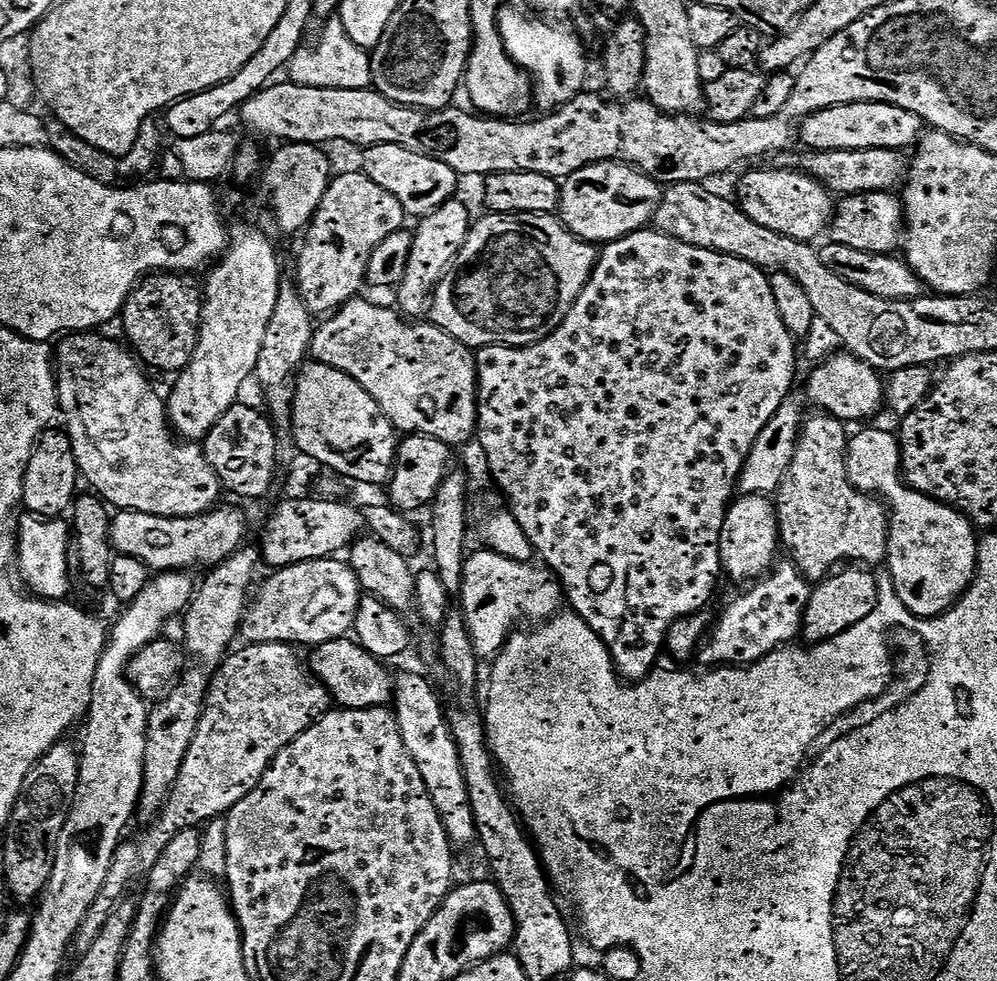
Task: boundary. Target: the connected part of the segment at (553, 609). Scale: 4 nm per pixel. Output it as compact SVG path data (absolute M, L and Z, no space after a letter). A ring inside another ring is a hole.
M491 550L479 551L474 553L473 556L471 553L464 561L464 579L460 582L458 599L464 603L462 615L470 630L470 638L477 657L481 661L488 659L488 661L491 661L499 656L500 651L504 648L504 643L512 635L514 626L516 626L512 624L524 619L536 620L532 622L544 622L561 611L562 589L559 580L547 567L539 566L540 568L535 568L535 563L511 560Z

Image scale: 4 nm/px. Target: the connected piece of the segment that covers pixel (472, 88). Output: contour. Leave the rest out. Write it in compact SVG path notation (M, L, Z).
M480 6L472 9L472 49L468 55L468 65L464 68L464 78L462 81L463 91L468 91L467 103L471 105L477 113L483 114L489 118L504 118L509 115L508 112L515 106L519 100L524 100L533 95L534 84L530 79L528 72L512 60L510 54L507 53L506 46L500 36L499 26L497 24L497 9L484 8Z

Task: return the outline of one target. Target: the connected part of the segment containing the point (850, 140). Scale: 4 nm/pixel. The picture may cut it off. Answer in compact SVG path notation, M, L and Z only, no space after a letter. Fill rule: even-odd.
M839 104L804 117L798 128L798 140L805 144L805 149L814 152L867 148L904 150L912 139L912 143L917 139L921 128L920 117L893 104Z

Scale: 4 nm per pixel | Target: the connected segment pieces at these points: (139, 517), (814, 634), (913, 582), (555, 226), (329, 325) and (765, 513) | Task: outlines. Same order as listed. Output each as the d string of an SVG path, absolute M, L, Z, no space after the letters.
M218 506L202 515L180 517L122 510L112 519L110 541L119 555L136 557L156 572L188 570L190 566L212 568L237 552L244 542L243 514L224 507Z
M846 566L813 587L801 628L801 637L808 641L804 641L805 643L815 646L832 640L869 616L870 611L877 605L880 589L880 582L877 582L871 572L873 572L871 569L864 566Z
M868 428L856 435L853 433L848 441L847 476L851 484L860 492L878 495L888 503L889 530L886 566L890 568L893 580L891 583L896 596L915 616L932 619L948 612L972 584L979 560L978 532L972 521L959 509L909 488L900 477L902 461L899 437L893 431L891 433L880 428Z
M517 212L515 214L492 214L489 215L488 224L486 223L486 236L494 236L494 234L500 234L500 232L518 232L520 228L522 228L522 234L524 234L524 230L528 232L528 234L532 234L532 236L536 236L536 242L540 244L540 254L550 262L550 266L554 266L554 270L558 272L558 276L560 276L560 280L562 280L562 302L570 302L573 304L574 301L578 298L578 294L581 290L586 286L586 282L588 281L589 277L592 276L592 270L596 267L596 258L598 255L597 249L593 247L591 243L588 243L585 240L580 240L578 237L574 235L572 232L568 232L567 229L564 227L563 224L560 223L559 219L555 215L552 214L537 214L535 212Z
M353 298L315 325L310 356L328 369L337 368L354 378L382 406L382 414L400 434L434 436L449 446L473 439L476 430L476 365L473 353L434 323L409 322L395 307L379 308L368 300Z
M741 495L729 505L720 535L720 562L725 577L729 576L744 585L759 581L773 571L778 560L776 551L781 551L781 548L780 523L771 497Z

